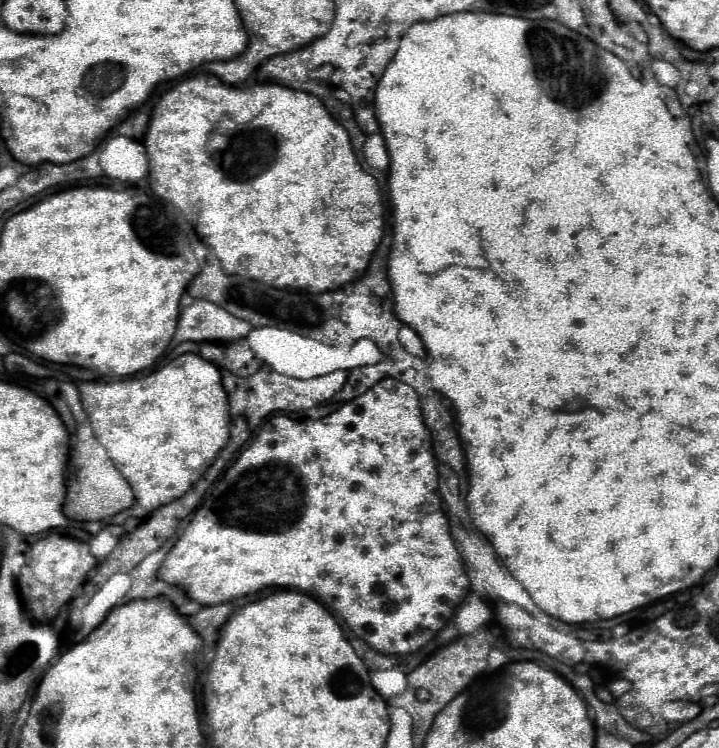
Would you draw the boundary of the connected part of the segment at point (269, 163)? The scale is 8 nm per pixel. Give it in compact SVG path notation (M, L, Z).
M210 77L206 83L196 83L194 79L188 79L180 83L176 89L164 93L158 105L152 109L148 131L144 135L144 147L150 159L148 179L150 179L152 191L158 197L174 203L178 211L184 213L184 217L196 229L196 233L202 235L200 239L220 259L222 271L228 275L242 275L246 279L256 279L256 281L262 281L264 285L274 285L278 289L306 289L310 293L334 291L340 285L352 279L360 279L364 275L370 263L370 257L384 235L384 205L382 205L382 193L380 193L378 181L358 165L350 145L348 131L332 119L324 103L312 93L296 91L278 83L234 87L234 85L222 83L216 77Z

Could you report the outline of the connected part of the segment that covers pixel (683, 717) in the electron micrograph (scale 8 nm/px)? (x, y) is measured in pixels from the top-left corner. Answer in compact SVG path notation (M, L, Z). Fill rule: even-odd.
M668 701L660 709L662 717L666 721L674 721L674 723L686 723L686 721L694 719L700 711L702 711L702 707L698 703L686 703L686 701Z

